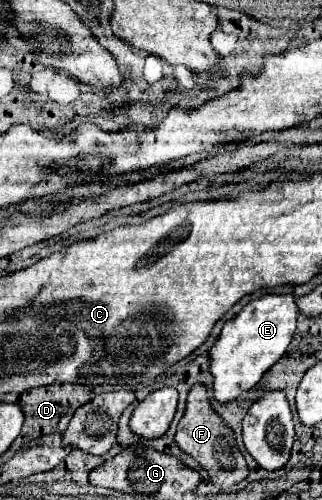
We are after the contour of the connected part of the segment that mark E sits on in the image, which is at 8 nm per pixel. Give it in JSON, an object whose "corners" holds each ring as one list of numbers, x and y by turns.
{"corners":[[266,293,250,301,234,319,226,321,220,337,210,349,210,373,214,377,214,397,220,403,238,399,246,389,252,389,264,371,268,371,286,351,296,329,296,301,290,293]]}

